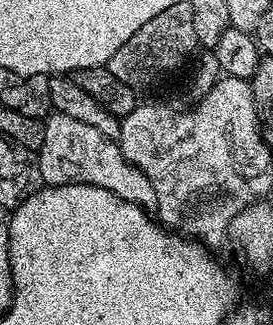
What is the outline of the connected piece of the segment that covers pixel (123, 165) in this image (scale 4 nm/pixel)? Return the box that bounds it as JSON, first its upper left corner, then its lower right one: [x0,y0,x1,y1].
[36,113,156,209]

